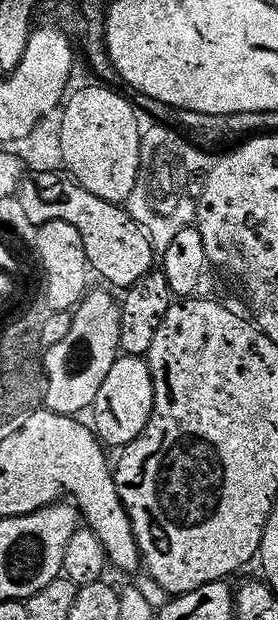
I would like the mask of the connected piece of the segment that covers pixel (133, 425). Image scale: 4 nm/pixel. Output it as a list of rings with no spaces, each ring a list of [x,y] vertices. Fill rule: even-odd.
[[[120,356],[113,363],[105,383],[101,383],[101,391],[97,391],[97,399],[93,406],[95,413],[94,432],[104,446],[119,445],[125,447],[133,443],[145,431],[149,419],[153,415],[153,379],[151,369],[142,357]]]

